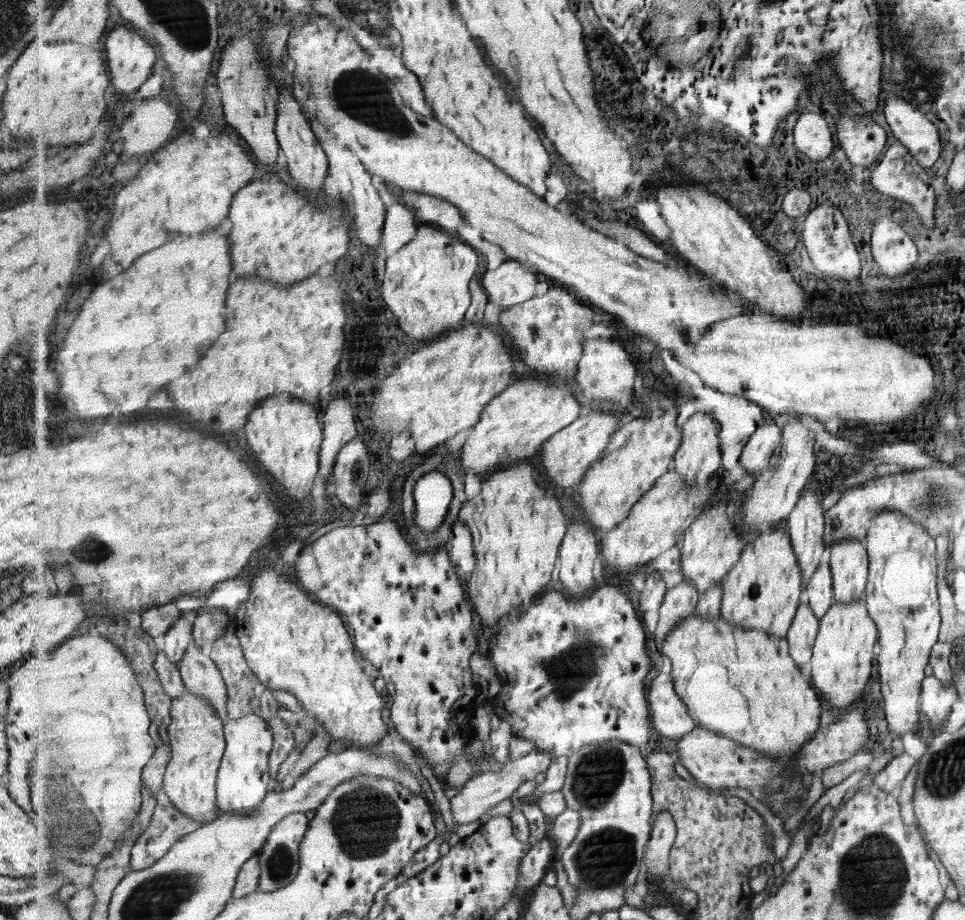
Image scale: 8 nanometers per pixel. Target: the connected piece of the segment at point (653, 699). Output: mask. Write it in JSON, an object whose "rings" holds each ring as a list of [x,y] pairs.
{"rings":[[[661,672],[652,680],[648,700],[652,723],[659,736],[667,736],[674,743],[696,729],[697,724],[688,706],[675,690],[672,673]]]}

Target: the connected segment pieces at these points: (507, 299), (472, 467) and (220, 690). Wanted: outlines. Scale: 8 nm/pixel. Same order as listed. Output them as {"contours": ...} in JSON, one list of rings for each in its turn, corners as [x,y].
{"contours":[[[[506,259],[494,270],[483,271],[482,283],[489,305],[507,310],[535,297],[539,284],[537,270],[515,259]]],[[[521,380],[506,388],[496,396],[483,411],[481,420],[472,429],[462,447],[463,468],[465,472],[474,472],[487,477],[491,472],[499,472],[501,468],[507,470],[509,466],[540,453],[544,444],[557,432],[573,424],[582,414],[584,405],[573,393],[571,384],[564,384],[562,380]]],[[[192,642],[178,667],[187,692],[209,700],[212,707],[226,723],[228,719],[228,688],[222,672],[210,657],[207,648]]]]}

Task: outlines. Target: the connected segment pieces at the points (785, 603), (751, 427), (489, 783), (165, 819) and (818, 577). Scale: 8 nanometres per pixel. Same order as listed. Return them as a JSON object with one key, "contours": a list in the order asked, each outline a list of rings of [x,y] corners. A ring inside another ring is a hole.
{"contours":[[[[786,525],[755,536],[747,542],[739,562],[722,582],[721,617],[747,630],[760,630],[786,638],[804,602],[803,571]]],[[[701,380],[695,382],[691,386],[691,390],[697,394],[701,408],[711,412],[720,424],[721,450],[723,452],[721,466],[724,469],[721,474],[723,483],[729,488],[728,490],[745,493],[754,486],[756,477],[747,473],[747,470],[741,466],[741,456],[752,434],[764,424],[766,420],[765,410],[746,396],[717,392],[717,390],[705,386]]],[[[535,748],[519,760],[507,761],[504,767],[497,772],[481,773],[477,777],[471,778],[461,788],[461,792],[450,800],[453,821],[461,825],[479,821],[479,818],[483,814],[487,814],[493,806],[497,806],[497,804],[509,799],[509,796],[513,796],[523,782],[535,781],[535,776],[546,773],[553,758],[554,756],[550,752]]],[[[161,788],[157,796],[157,807],[152,822],[144,832],[131,852],[133,871],[140,871],[153,866],[159,859],[163,859],[171,848],[183,836],[191,835],[203,824],[191,820],[177,806],[169,800],[167,792]]],[[[828,558],[822,561],[813,578],[808,582],[806,595],[806,601],[819,618],[823,618],[836,603],[834,578]]]]}

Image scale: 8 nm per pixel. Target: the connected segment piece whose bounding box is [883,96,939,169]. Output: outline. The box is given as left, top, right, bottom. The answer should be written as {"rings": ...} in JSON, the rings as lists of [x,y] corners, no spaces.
{"rings":[[[887,96],[883,114],[897,141],[905,145],[923,168],[929,169],[939,156],[939,134],[935,125],[897,96]]]}

